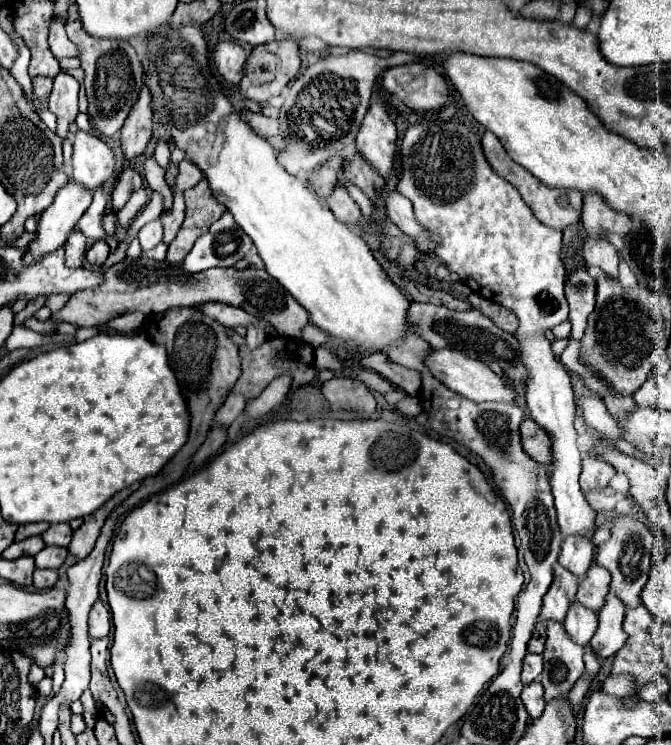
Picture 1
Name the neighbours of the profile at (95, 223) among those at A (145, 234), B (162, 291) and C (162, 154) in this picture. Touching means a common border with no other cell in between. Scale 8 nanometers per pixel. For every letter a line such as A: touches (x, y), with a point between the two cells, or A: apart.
A: apart
B: apart
C: apart

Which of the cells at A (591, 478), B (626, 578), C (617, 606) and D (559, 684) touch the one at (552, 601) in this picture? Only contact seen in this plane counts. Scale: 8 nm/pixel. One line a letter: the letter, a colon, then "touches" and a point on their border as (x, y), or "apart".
A: apart
B: apart
C: apart
D: touches (554, 619)

